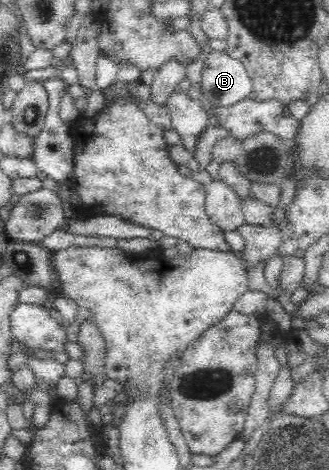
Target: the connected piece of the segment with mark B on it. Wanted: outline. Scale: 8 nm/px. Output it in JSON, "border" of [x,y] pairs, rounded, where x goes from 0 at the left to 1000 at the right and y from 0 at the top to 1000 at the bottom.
{"border":[[[641,106],[614,153],[614,204],[650,223],[708,223],[754,206],[766,168],[748,145],[696,115]]]}

